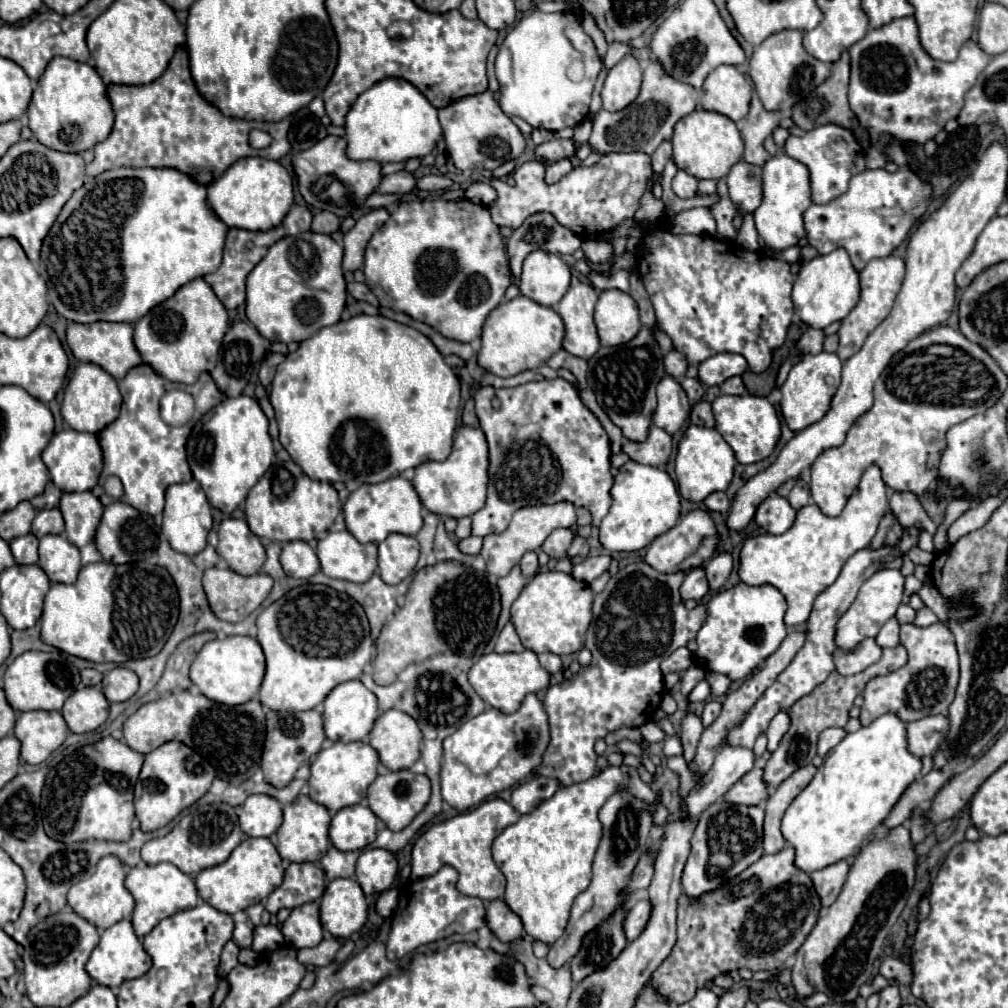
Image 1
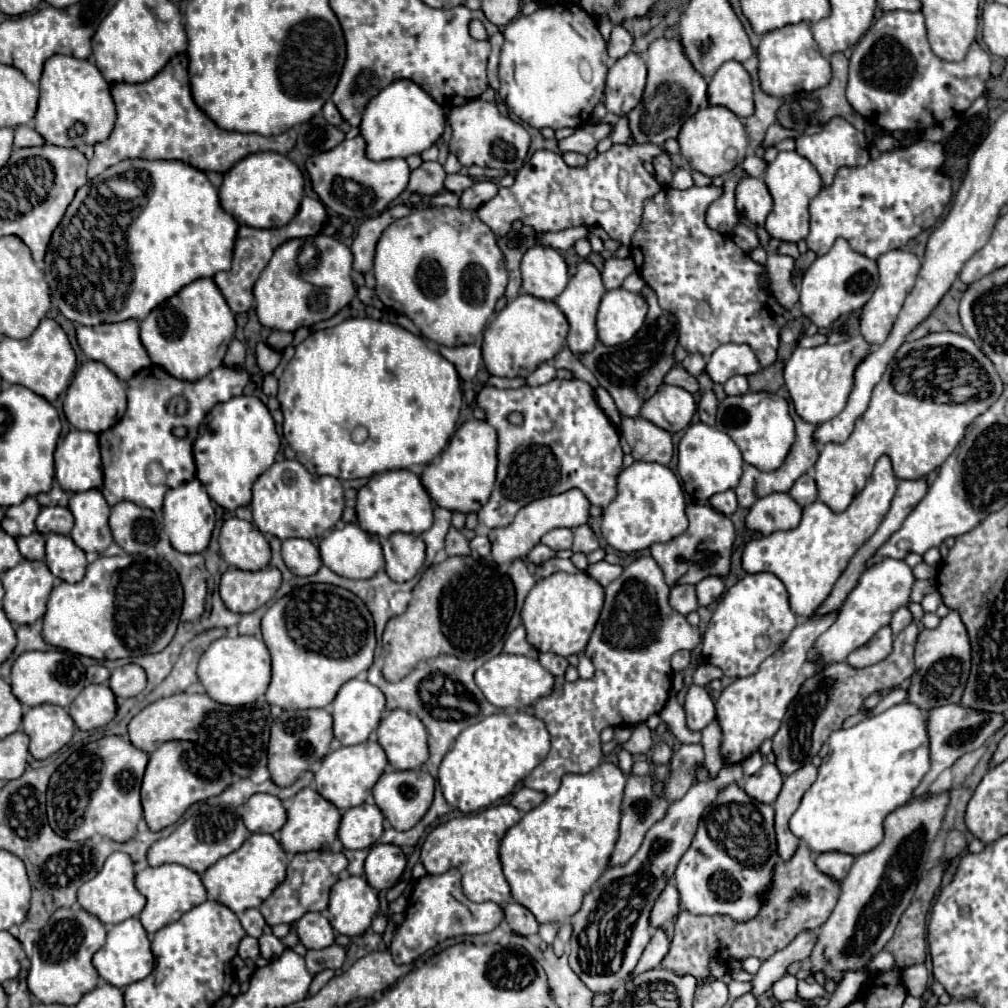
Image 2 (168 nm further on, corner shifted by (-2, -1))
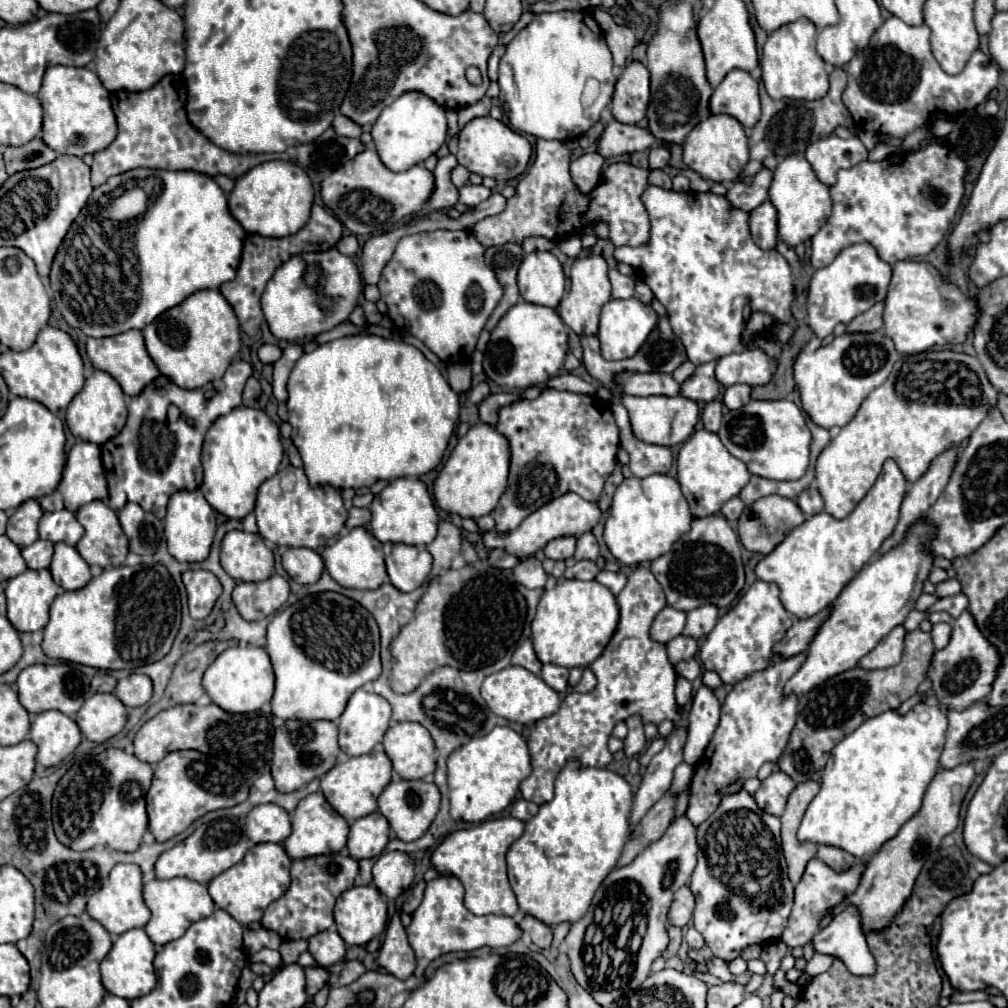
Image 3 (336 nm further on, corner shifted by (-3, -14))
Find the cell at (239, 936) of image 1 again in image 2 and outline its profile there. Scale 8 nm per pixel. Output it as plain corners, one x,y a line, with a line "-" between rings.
243,937
243,941
239,943
239,957
241,959
251,959
257,967
263,967
267,961
261,957
259,953
259,943
255,937

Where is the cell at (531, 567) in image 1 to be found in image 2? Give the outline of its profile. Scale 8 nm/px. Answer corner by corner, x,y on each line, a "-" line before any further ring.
539,543
537,547
533,547
533,549
529,551
529,555
527,555
527,559
529,559
531,563
535,563
535,565
539,565
539,563
551,559
551,557
555,557
555,551
549,549
549,547
543,545
543,543

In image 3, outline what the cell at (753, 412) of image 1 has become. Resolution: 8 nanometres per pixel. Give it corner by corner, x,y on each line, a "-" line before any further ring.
750,400
738,410
728,410
722,416
718,436
726,450
742,460
748,466
748,472
768,480
798,480
808,468
808,448
810,448
810,430
806,426
802,410
788,400

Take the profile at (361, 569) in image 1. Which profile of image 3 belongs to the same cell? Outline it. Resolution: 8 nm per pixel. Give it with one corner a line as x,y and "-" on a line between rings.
352,528
346,536
338,538
334,544
330,544
322,552
322,560
324,560
326,572
344,588
376,590
386,580
382,544
372,536
368,528

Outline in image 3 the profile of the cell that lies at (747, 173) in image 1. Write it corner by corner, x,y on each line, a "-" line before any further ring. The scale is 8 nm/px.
770,200
762,202
760,206
756,206
756,210
750,212
750,234
752,240
762,248
762,250
770,250
776,246
778,236
776,236
776,208
772,206

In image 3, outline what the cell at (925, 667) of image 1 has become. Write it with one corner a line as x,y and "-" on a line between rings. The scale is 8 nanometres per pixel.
964,610
964,614
960,614
952,624
948,646
932,654
932,662
928,668
928,680
932,682
932,690
938,704
946,710
966,710
968,706
974,706
976,702
986,700
990,694
992,682
996,678
998,662
1000,658
996,648
976,628
970,612

